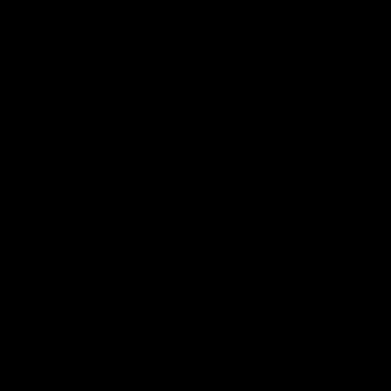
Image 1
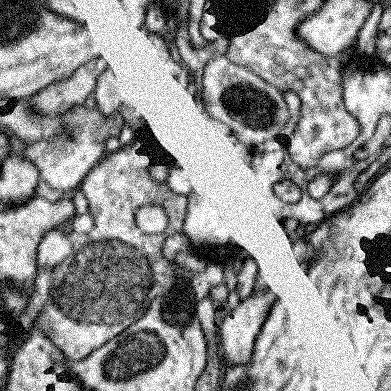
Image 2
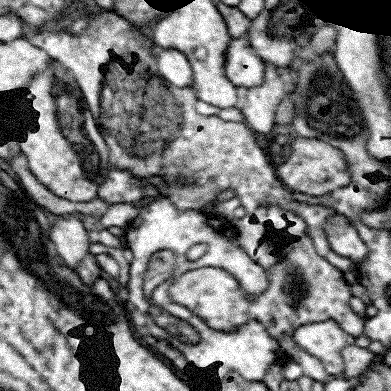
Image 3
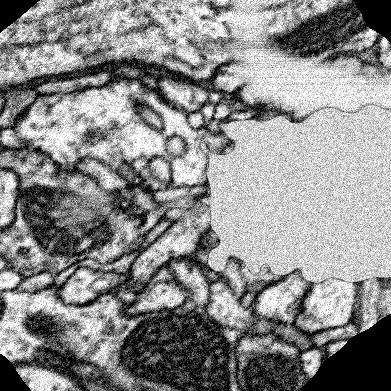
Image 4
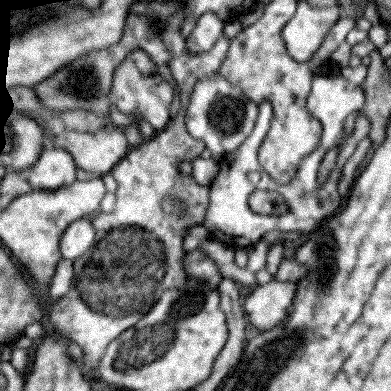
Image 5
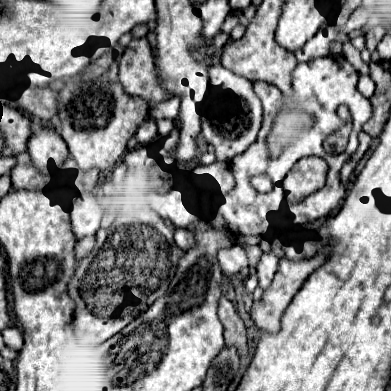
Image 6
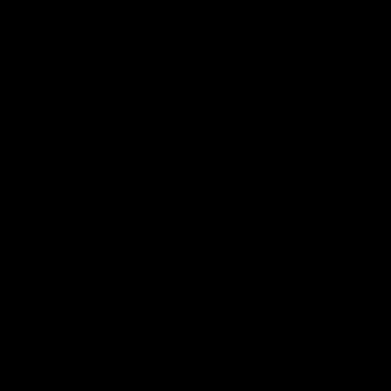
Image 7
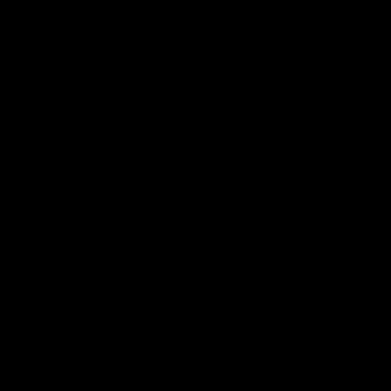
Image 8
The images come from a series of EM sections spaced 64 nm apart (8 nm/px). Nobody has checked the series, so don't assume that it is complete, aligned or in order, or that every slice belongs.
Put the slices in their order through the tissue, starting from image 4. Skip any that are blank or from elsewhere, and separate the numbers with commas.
4, 3, 5, 2, 6

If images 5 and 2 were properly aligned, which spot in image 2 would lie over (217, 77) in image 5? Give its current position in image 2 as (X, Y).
(226, 68)

